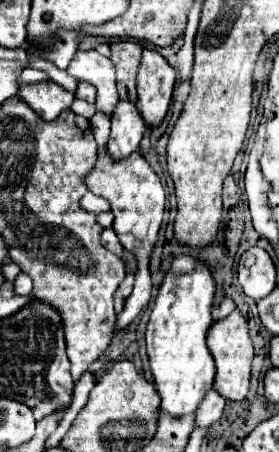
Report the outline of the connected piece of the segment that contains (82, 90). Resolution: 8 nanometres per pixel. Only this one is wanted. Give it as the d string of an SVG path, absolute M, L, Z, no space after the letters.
M79 82L75 96L81 100L87 100L87 102L95 102L95 86L89 82Z

